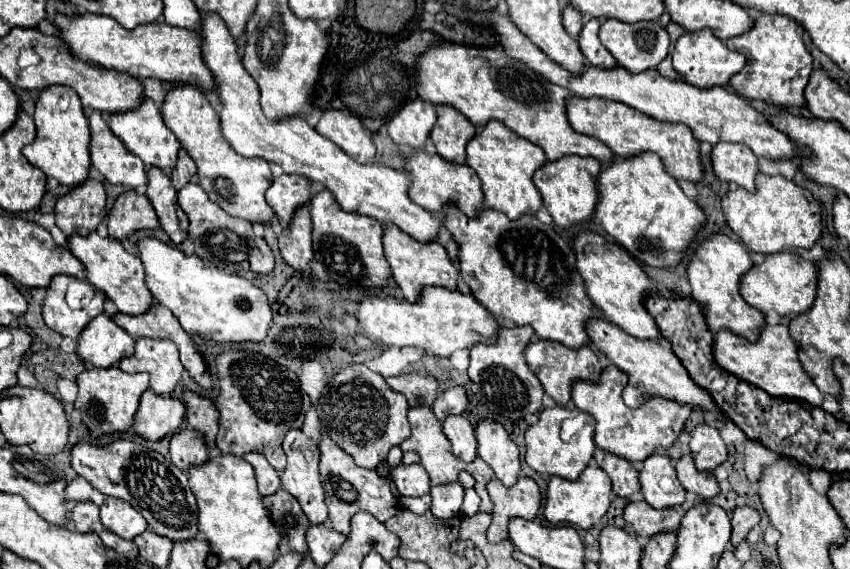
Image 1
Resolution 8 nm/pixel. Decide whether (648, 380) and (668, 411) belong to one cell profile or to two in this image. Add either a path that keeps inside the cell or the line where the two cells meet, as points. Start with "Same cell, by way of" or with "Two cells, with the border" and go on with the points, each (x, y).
Two cells, with the border (633, 408), (638, 408), (640, 405), (643, 405), (649, 399), (649, 396), (665, 397), (665, 400), (677, 401), (677, 404), (695, 405)

